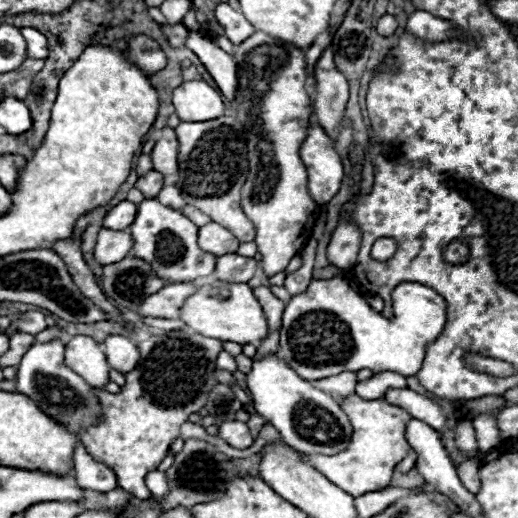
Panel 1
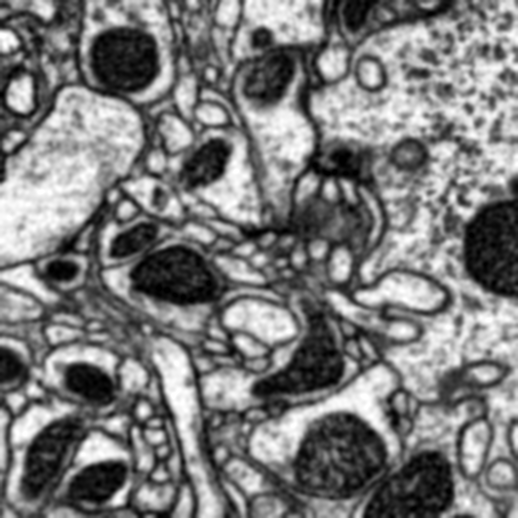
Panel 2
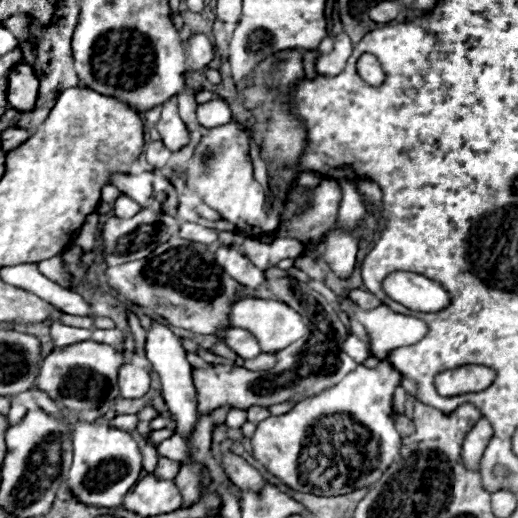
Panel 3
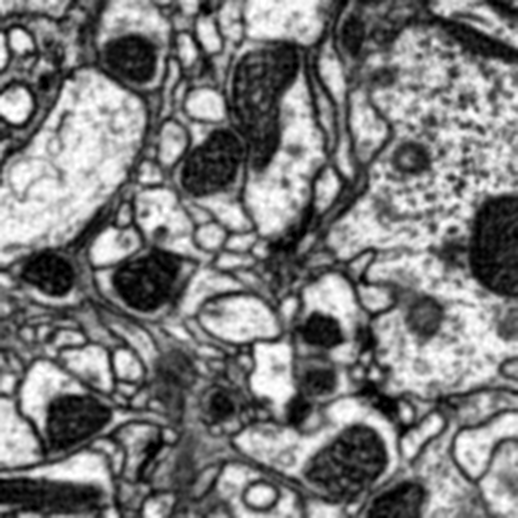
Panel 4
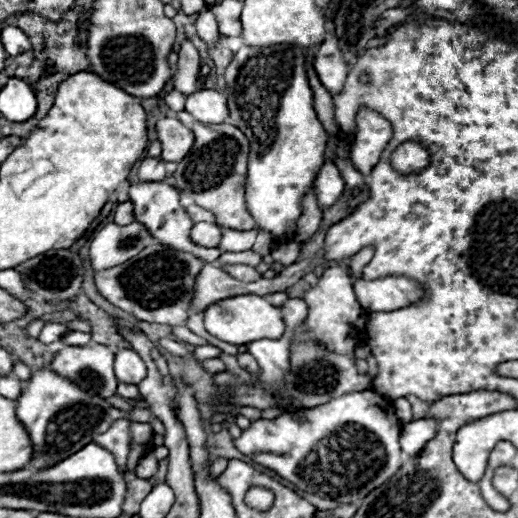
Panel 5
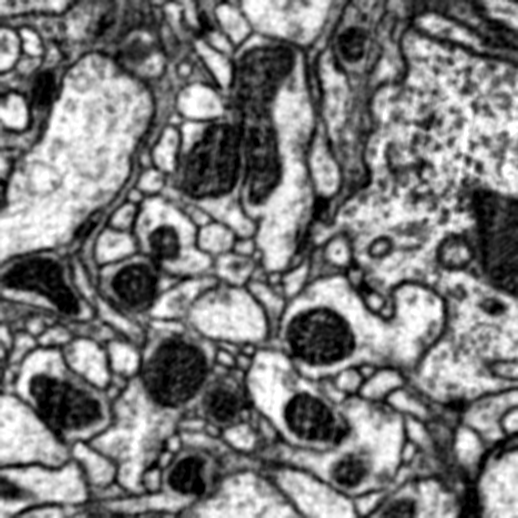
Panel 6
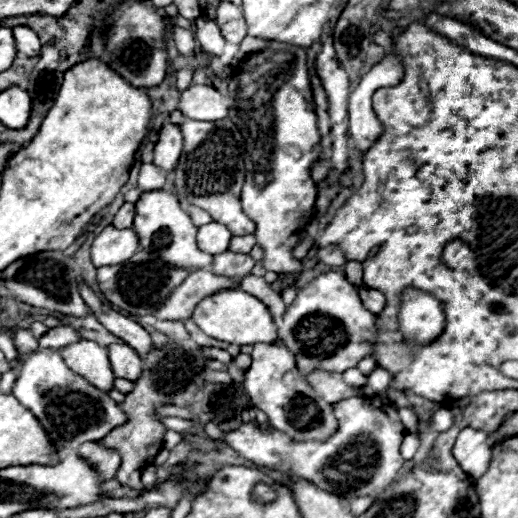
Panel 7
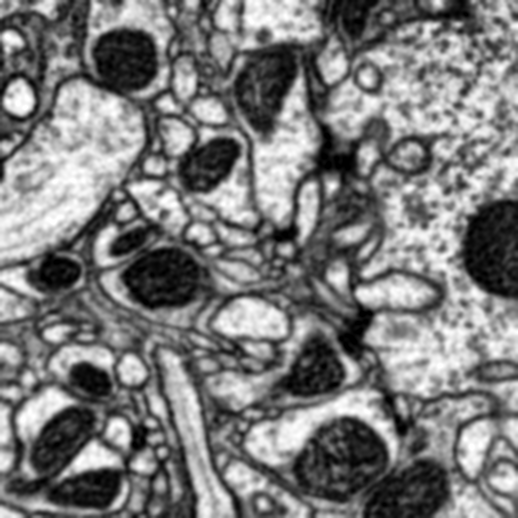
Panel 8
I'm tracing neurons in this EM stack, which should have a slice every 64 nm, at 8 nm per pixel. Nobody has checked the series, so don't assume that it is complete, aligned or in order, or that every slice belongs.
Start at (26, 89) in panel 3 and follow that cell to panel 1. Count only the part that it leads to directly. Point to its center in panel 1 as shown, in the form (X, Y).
(12, 114)

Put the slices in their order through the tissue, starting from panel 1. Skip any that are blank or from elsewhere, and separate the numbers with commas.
1, 6, 7, 4, 5, 8, 2, 3

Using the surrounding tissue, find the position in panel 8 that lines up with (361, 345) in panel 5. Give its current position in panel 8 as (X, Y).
(361, 345)

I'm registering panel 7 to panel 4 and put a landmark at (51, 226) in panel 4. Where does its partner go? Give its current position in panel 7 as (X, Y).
(51, 226)

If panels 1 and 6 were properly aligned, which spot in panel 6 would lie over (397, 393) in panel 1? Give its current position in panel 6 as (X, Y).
(397, 393)

